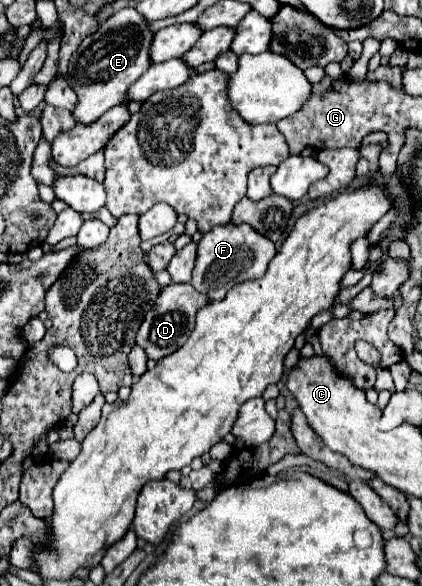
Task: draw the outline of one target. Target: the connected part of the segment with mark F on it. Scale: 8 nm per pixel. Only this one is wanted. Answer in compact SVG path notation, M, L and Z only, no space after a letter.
M226 224L226 226L212 228L198 242L198 256L196 256L194 276L190 284L198 292L206 294L210 300L222 300L232 286L252 278L260 278L266 272L274 254L276 254L274 242L254 232L254 228L250 228L248 224L238 224L238 226Z

